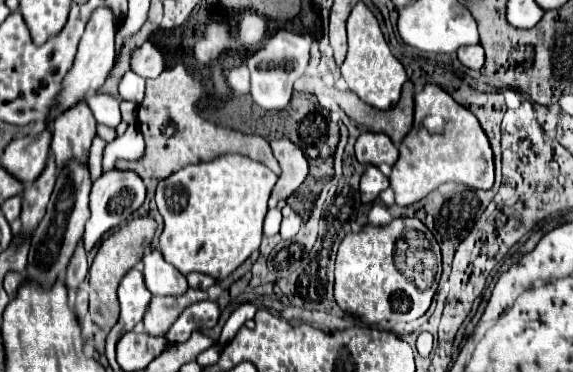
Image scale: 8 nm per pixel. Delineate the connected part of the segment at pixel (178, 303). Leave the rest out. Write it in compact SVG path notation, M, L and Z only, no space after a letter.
M188 289L184 295L178 297L152 297L144 315L144 331L154 337L164 335L170 325L180 317L180 313L200 299L208 299L206 291Z

